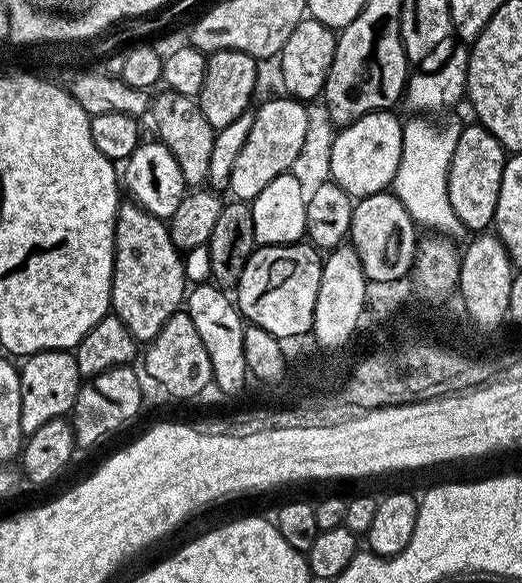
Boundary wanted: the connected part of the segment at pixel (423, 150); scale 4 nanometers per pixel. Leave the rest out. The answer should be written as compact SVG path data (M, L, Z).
M413 115L408 118L401 126L403 135L403 151L399 155L399 171L395 171L391 191L396 194L399 200L407 207L413 221L420 228L433 232L440 236L450 239L464 235L464 225L459 222L459 217L455 215L451 208L451 201L447 198L447 175L451 167L451 155L455 155L455 143L459 143L459 135L462 131L460 124L456 125L453 121L445 121L440 125L440 120L430 119L425 115Z

